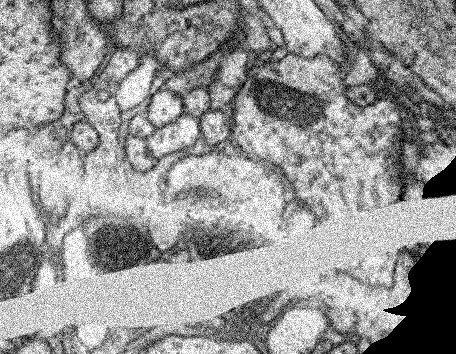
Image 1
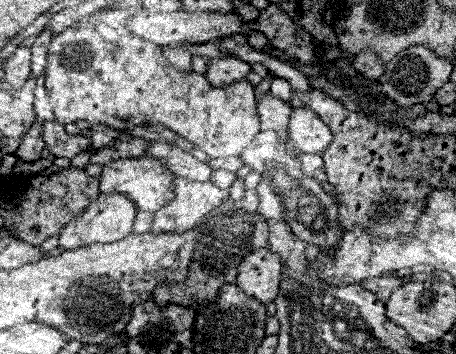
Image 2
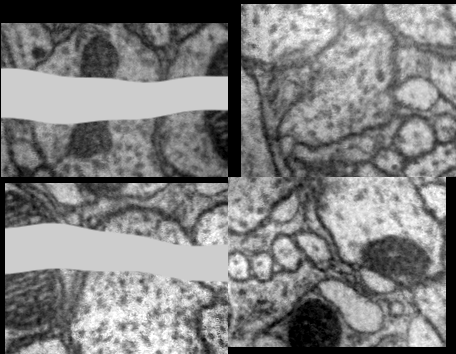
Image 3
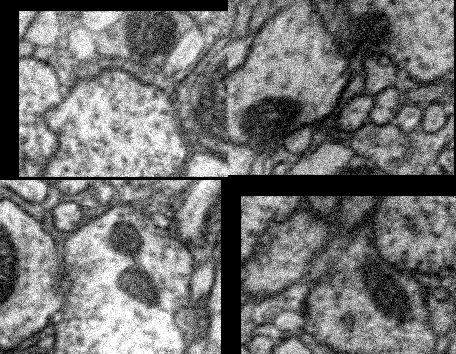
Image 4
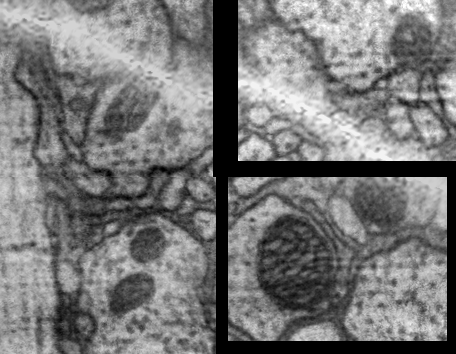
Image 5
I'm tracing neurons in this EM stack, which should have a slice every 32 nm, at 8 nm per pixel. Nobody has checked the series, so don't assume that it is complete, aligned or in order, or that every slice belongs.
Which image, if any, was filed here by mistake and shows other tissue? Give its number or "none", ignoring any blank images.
2

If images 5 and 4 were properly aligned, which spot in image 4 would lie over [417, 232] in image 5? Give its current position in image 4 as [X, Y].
[112, 66]

